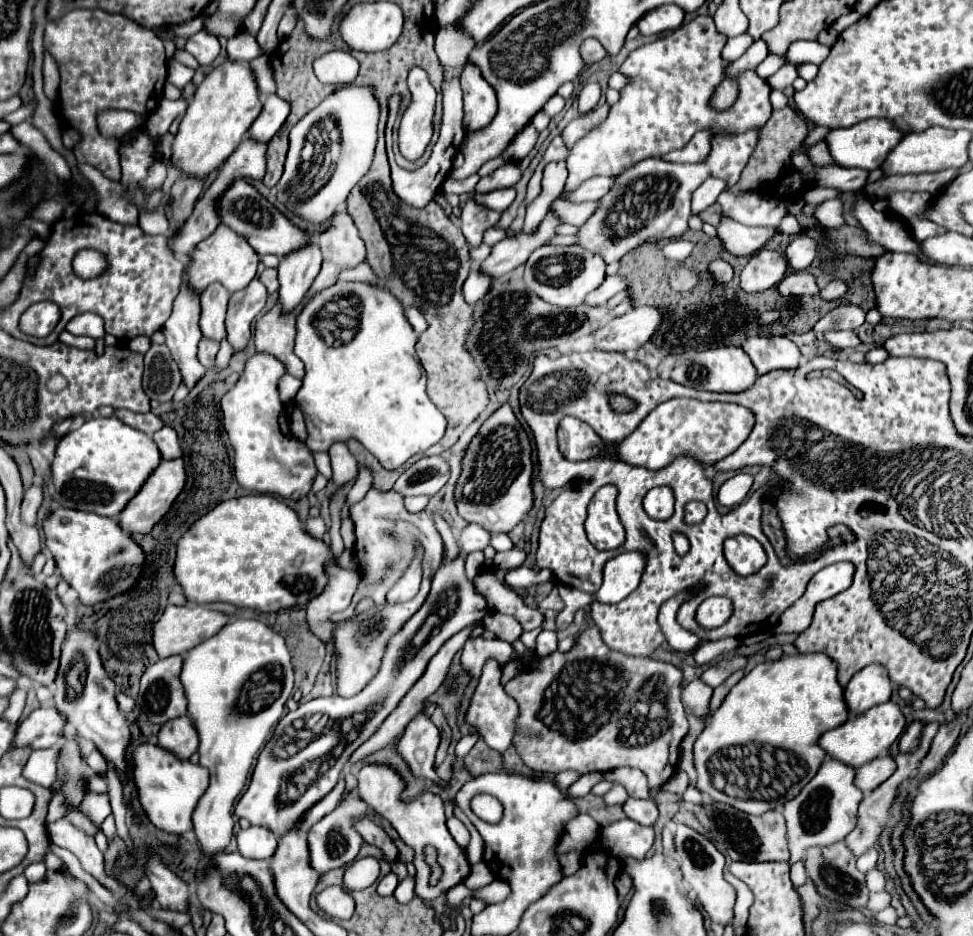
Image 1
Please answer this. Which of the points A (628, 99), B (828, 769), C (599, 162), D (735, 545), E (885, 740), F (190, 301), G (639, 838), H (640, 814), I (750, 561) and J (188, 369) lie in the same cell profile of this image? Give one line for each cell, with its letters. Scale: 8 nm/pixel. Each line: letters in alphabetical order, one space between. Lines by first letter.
A C
B
D I
E
F J
G
H

